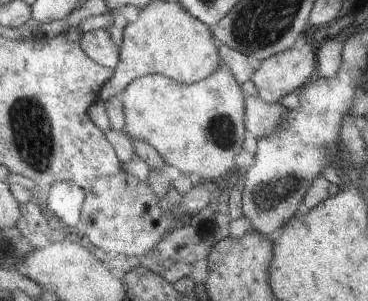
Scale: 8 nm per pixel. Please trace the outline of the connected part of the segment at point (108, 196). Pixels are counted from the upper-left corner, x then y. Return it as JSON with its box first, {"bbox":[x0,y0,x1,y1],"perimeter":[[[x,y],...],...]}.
{"bbox":[79,168,211,259],"perimeter":[[[125,168],[114,176],[96,178],[93,187],[86,191],[79,230],[85,233],[93,245],[106,254],[133,259],[146,256],[171,231],[174,218],[187,219],[208,206],[211,194],[200,185],[182,196],[176,208],[167,213],[161,209],[161,199],[153,189],[149,179],[142,180],[131,175]]]}

